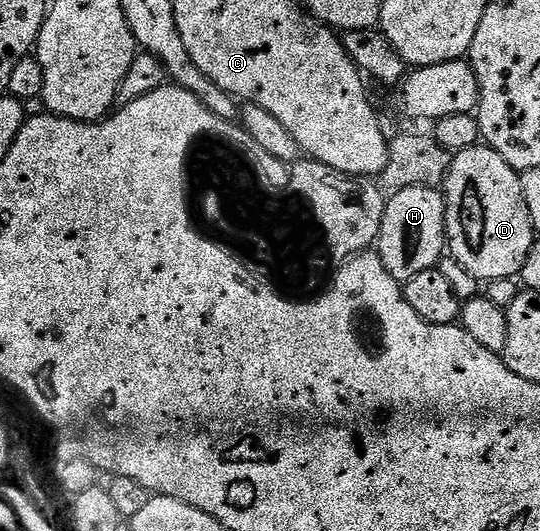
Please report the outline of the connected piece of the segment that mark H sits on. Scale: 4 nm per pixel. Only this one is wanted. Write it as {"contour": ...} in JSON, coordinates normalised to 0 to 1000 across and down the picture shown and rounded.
{"contour":[[[752,352],[717,375],[706,416],[698,471],[720,514],[741,537],[807,501],[830,471],[828,379],[819,358],[802,352]]]}

